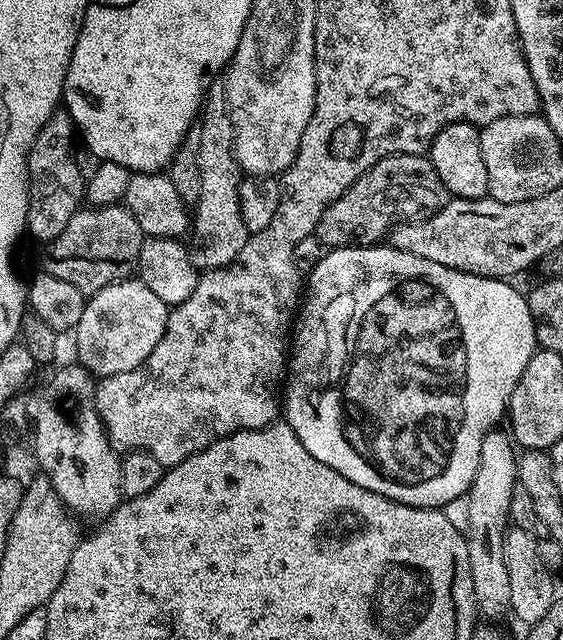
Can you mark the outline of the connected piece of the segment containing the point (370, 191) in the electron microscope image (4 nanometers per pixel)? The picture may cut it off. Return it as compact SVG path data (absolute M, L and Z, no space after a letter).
M389 155L324 209L313 235L326 249L374 245L399 223L414 223L440 213L447 201L444 181L440 181L426 155Z

